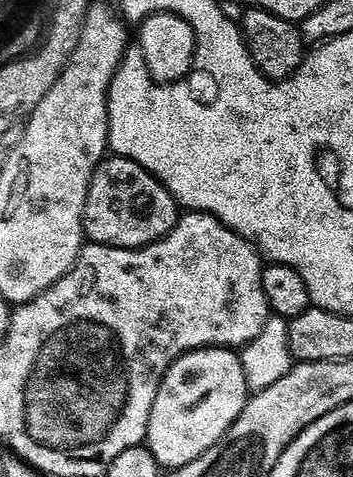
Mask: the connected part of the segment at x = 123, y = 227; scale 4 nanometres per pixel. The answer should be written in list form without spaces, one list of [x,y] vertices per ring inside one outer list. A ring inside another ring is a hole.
[[[109,156],[97,165],[89,181],[81,229],[84,237],[94,246],[141,250],[166,238],[177,227],[178,217],[178,202],[158,178],[130,158]]]

